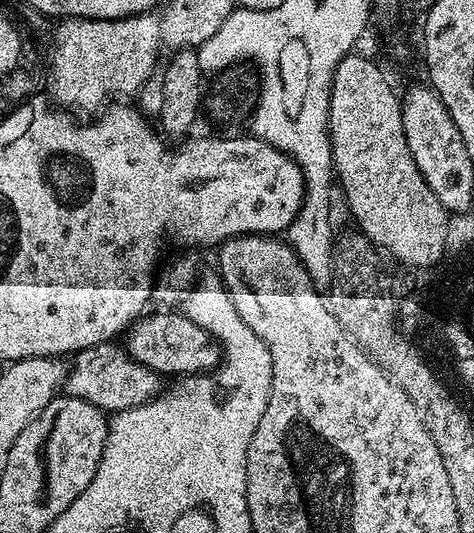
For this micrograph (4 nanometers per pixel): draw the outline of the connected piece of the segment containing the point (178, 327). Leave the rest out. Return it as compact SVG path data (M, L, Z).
M179 311L156 312L153 316L145 314L127 329L127 336L126 349L130 358L134 358L134 362L142 362L142 366L159 372L164 378L207 374L222 360L222 349L217 340Z

